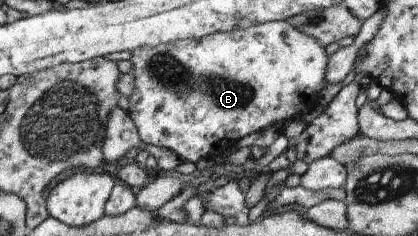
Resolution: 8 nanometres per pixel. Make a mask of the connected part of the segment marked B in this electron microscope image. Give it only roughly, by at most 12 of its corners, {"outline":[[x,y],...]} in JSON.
{"outline":[[286,20],[132,52],[142,144],[196,163],[309,114]]}

